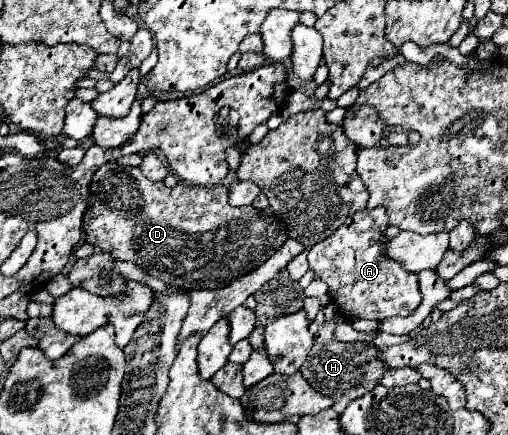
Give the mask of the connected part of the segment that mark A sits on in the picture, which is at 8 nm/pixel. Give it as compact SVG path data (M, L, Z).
M384 207L364 209L348 217L330 237L316 243L308 251L308 263L314 275L330 287L330 297L338 311L350 319L384 321L394 315L410 315L422 301L418 289L418 275L402 267L400 261L386 255L384 247L388 217Z

